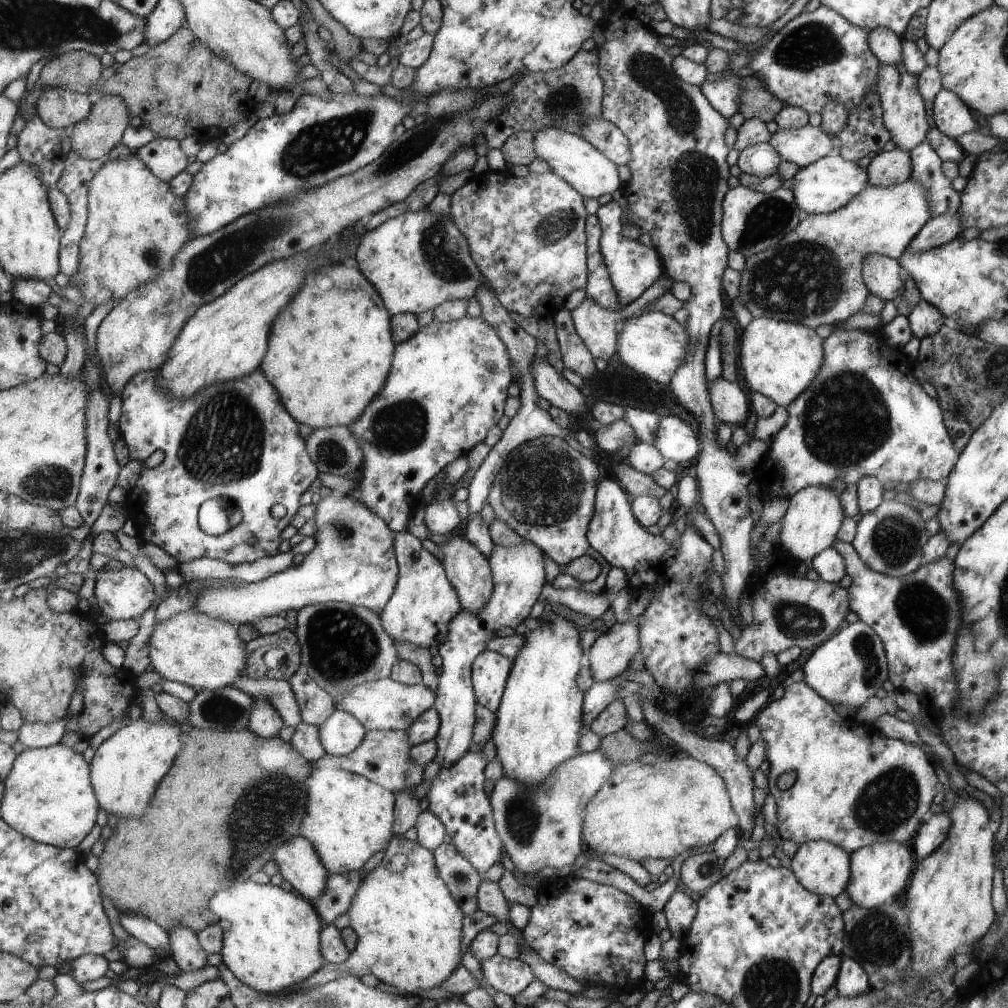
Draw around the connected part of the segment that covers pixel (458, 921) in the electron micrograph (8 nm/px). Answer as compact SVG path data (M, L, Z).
M403 835L395 836L385 850L385 855L379 866L369 872L364 882L361 883L348 913L351 919L350 925L360 936L360 943L351 953L347 962L341 964L326 962L321 970L311 974L307 980L297 982L291 988L274 992L274 995L287 994L300 988L308 989L324 985L345 975L358 977L373 975L380 982L394 987L398 992L418 995L423 990L441 987L461 966L461 960L463 960L463 918L466 914L453 896L449 885L441 878L434 852L419 842L408 840Z

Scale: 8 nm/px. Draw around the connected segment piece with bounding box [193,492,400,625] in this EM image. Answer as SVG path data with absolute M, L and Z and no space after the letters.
M332 492L328 497L325 497L325 499L321 500L321 502L319 502L319 504L317 505L316 508L316 523L317 523L317 530L316 533L314 534L313 538L315 538L315 548L313 548L313 550L311 550L311 552L309 552L308 554L305 555L305 558L303 559L303 562L301 562L300 564L294 564L293 566L290 566L287 570L284 570L283 572L277 573L275 576L269 577L268 579L265 579L264 581L259 581L256 583L248 583L245 581L239 581L237 584L236 583L232 583L232 584L228 584L227 586L220 586L218 588L214 588L212 590L209 590L208 587L203 587L203 588L207 588L206 593L203 595L202 598L200 598L199 603L197 606L193 607L193 609L195 609L196 611L201 611L204 612L206 615L209 616L214 616L217 618L222 618L223 620L228 620L231 621L237 625L239 624L253 624L253 622L257 622L260 618L263 617L272 617L273 615L277 615L279 614L279 612L287 612L287 610L293 610L295 609L296 611L301 610L301 608L305 608L305 606L309 606L309 604L315 604L315 603L328 603L328 602L333 602L333 603L349 603L352 605L357 605L358 607L365 607L368 609L373 609L373 612L376 612L378 615L380 615L383 611L384 608L387 606L387 603L389 602L389 600L392 599L393 593L397 590L397 585L400 582L400 562L398 560L398 556L396 553L396 544L395 544L395 531L392 528L389 528L389 525L387 524L387 522L385 522L385 520L383 520L383 518L381 518L380 516L377 516L374 511L372 511L370 508L367 508L364 504L358 503L357 501L354 501L349 495L343 495L341 493L338 492Z

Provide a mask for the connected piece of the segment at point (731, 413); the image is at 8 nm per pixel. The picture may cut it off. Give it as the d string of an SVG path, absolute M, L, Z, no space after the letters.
M719 377L708 389L713 412L720 422L743 425L749 412L749 402L745 392L739 388L739 382L725 382Z

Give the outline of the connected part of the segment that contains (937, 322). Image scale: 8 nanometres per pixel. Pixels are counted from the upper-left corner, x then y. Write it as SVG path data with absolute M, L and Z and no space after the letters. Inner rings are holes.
M919 299L906 318L913 336L921 340L924 336L935 335L940 330L944 316L936 306Z

